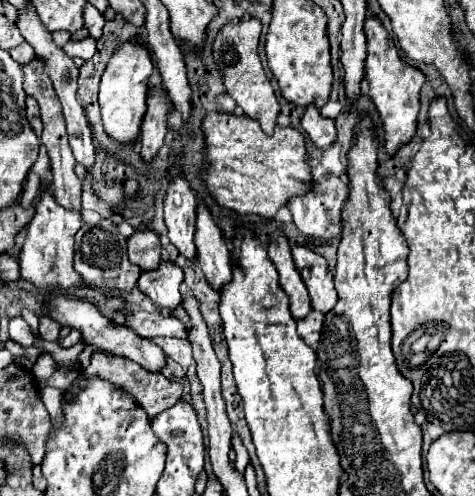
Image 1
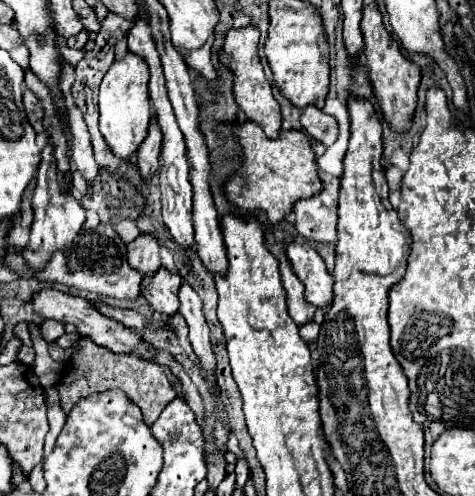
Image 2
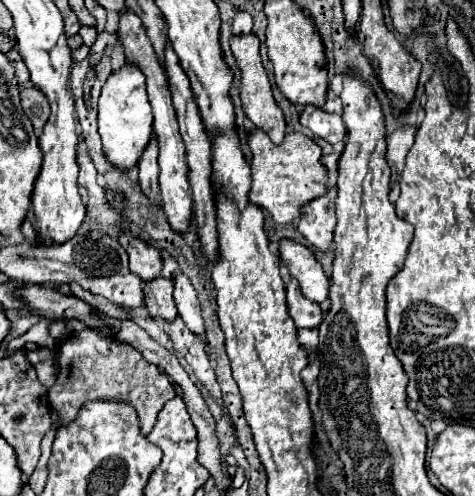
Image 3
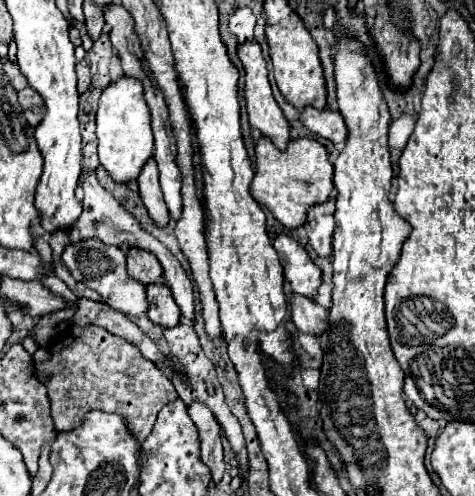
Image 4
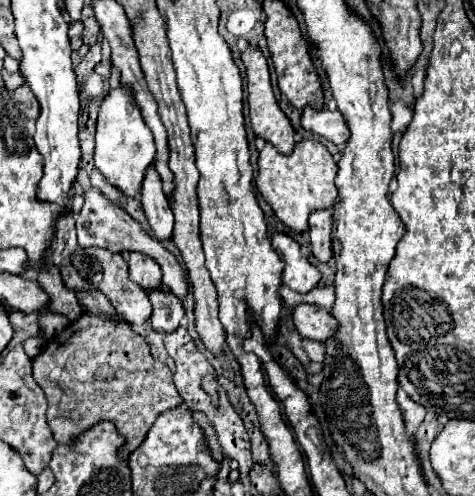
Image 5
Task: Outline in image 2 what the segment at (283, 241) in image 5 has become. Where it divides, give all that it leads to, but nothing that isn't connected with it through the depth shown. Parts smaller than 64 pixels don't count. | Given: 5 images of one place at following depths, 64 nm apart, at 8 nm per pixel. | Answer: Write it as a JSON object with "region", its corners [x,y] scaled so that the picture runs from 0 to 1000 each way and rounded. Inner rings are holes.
{"region":[[[606,492],[602,496],[606,528],[619,544],[619,552],[640,573],[644,605],[669,621],[699,609],[699,556],[691,552],[678,520],[653,492]]]}

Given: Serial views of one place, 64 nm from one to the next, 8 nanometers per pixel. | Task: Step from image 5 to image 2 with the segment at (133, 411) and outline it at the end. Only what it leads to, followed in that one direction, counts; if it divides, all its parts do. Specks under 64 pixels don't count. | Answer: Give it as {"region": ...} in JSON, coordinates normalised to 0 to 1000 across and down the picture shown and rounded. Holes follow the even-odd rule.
{"region":[[[168,677],[152,702],[156,702],[156,714],[139,734],[135,758],[118,774],[118,786],[126,794],[126,819],[139,835],[147,835],[147,827],[156,823],[156,815],[164,815],[164,806],[189,798],[198,790],[223,790],[236,782],[253,782],[299,827],[303,855],[320,859],[328,851],[328,843],[337,839],[341,823],[375,798],[366,778],[358,774],[354,758],[345,754],[341,738],[320,734],[286,714],[236,710],[219,698],[198,694],[185,677]]]}

